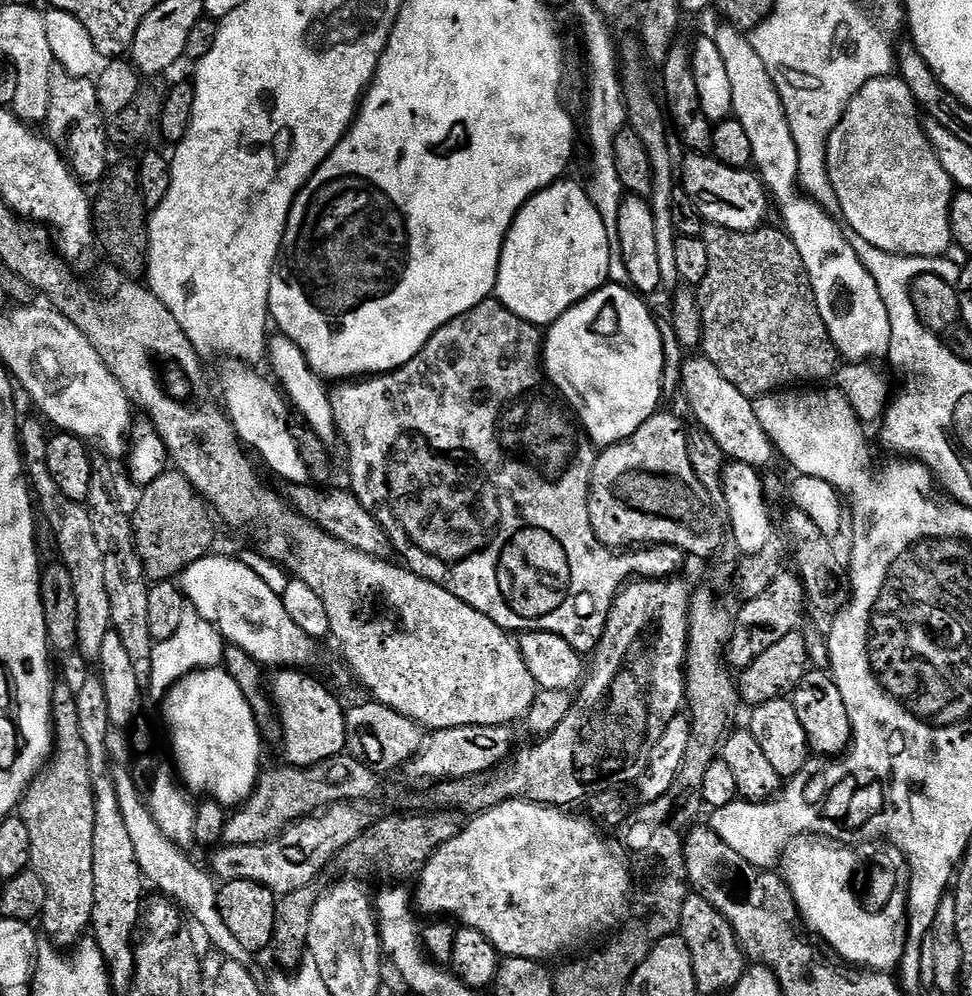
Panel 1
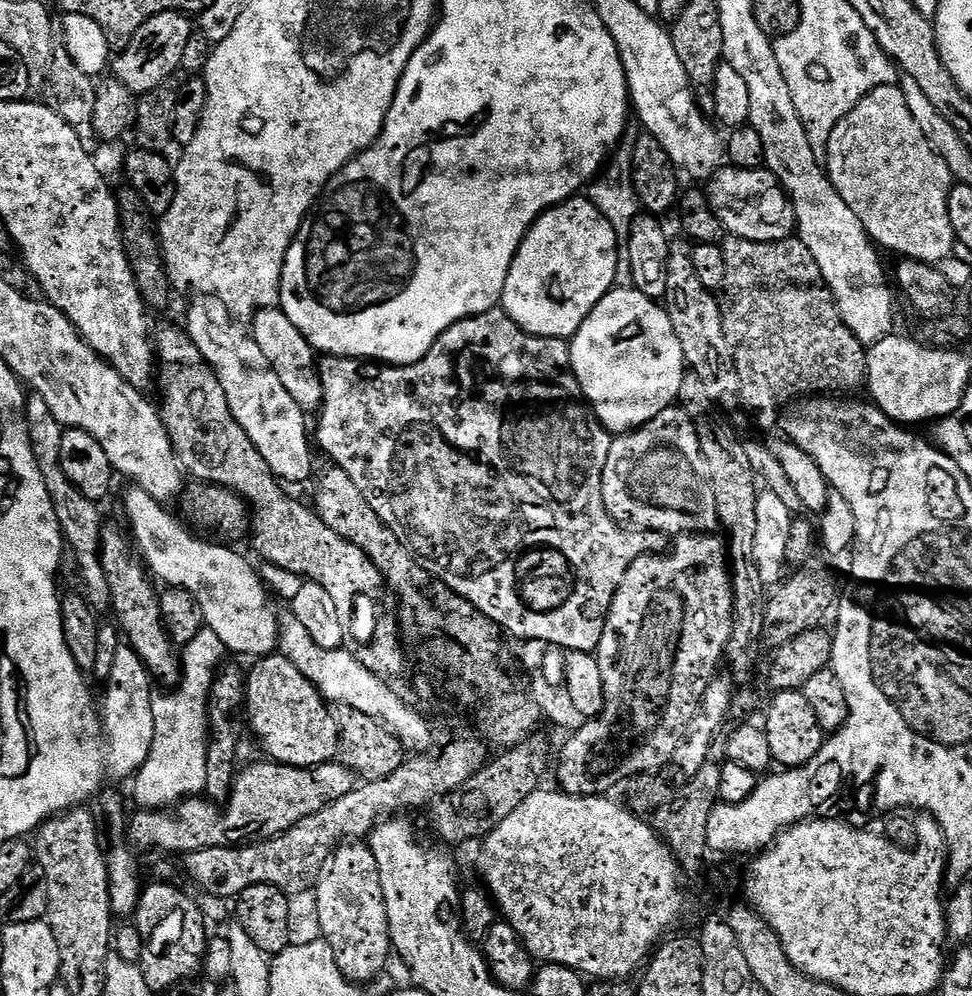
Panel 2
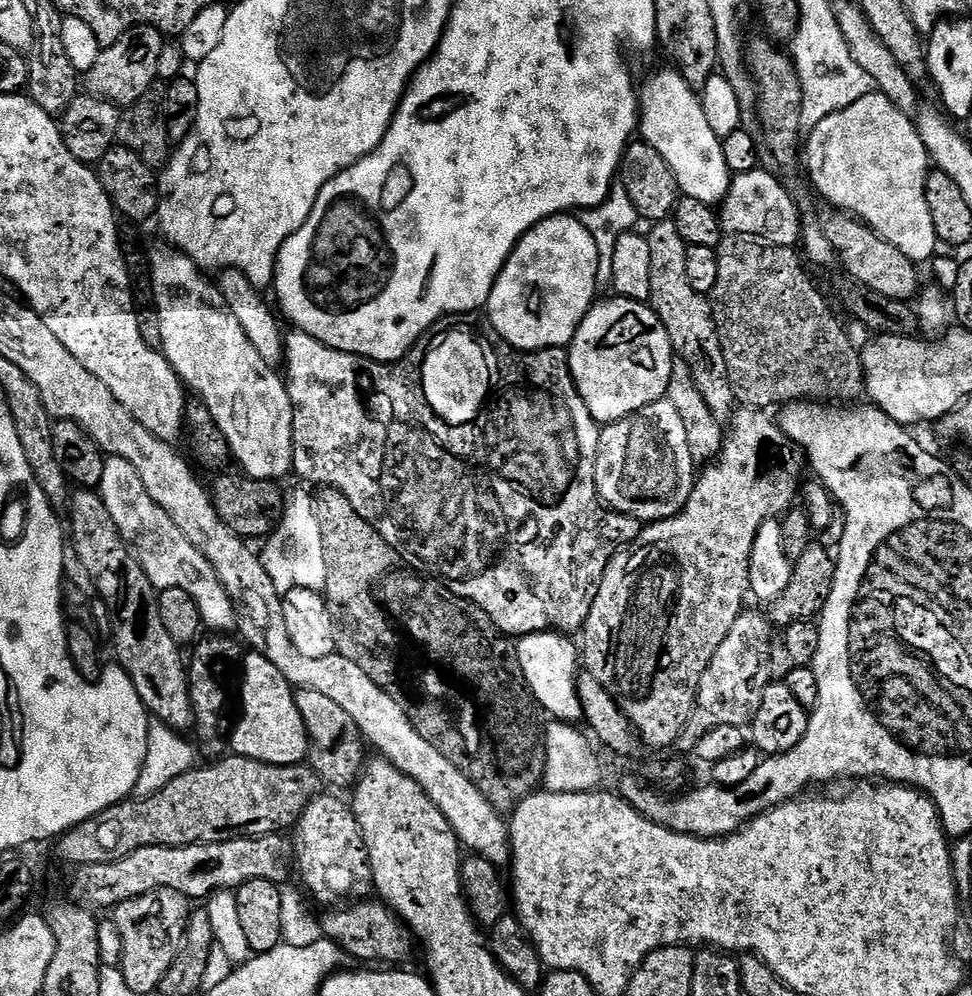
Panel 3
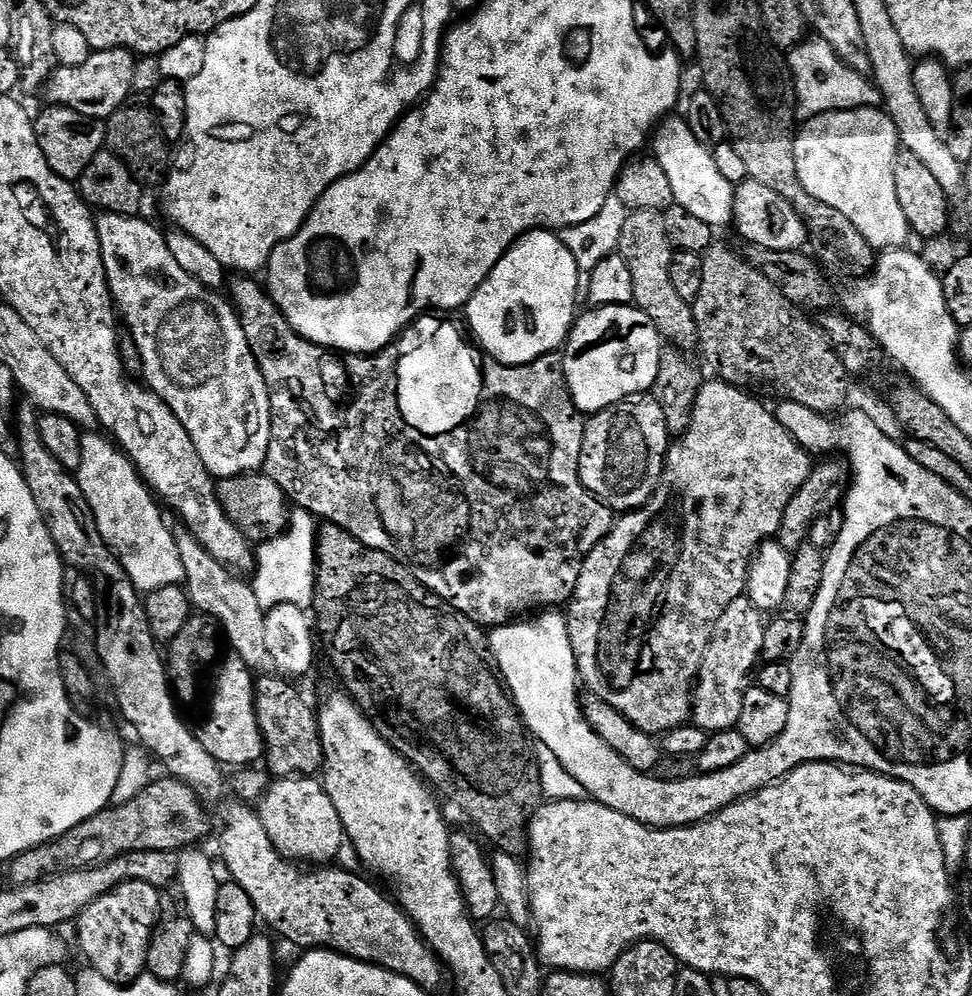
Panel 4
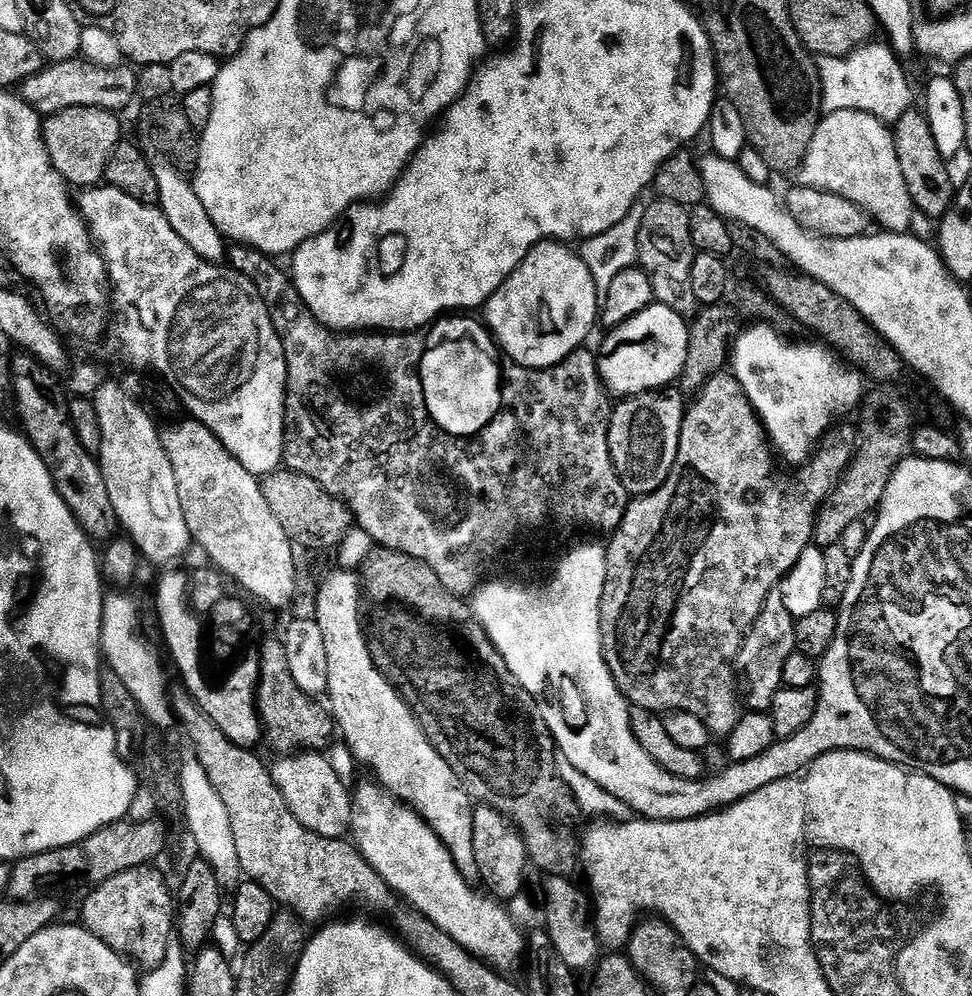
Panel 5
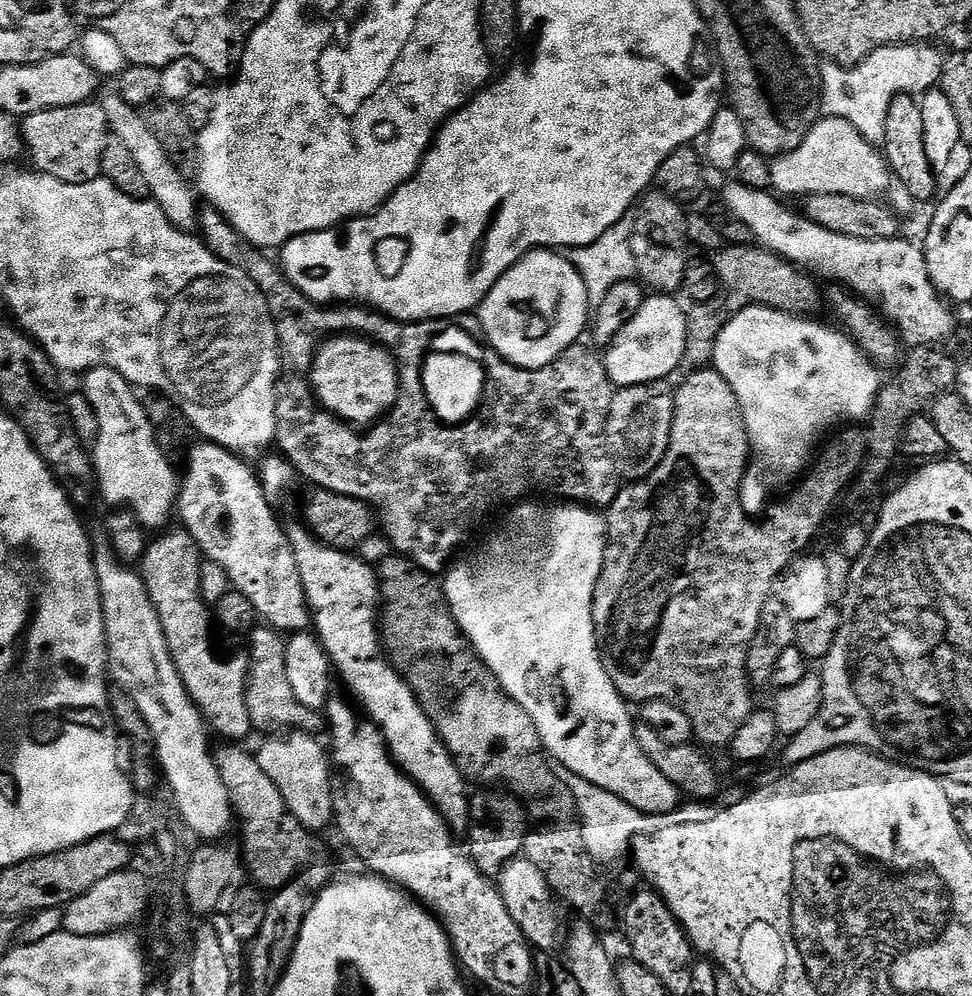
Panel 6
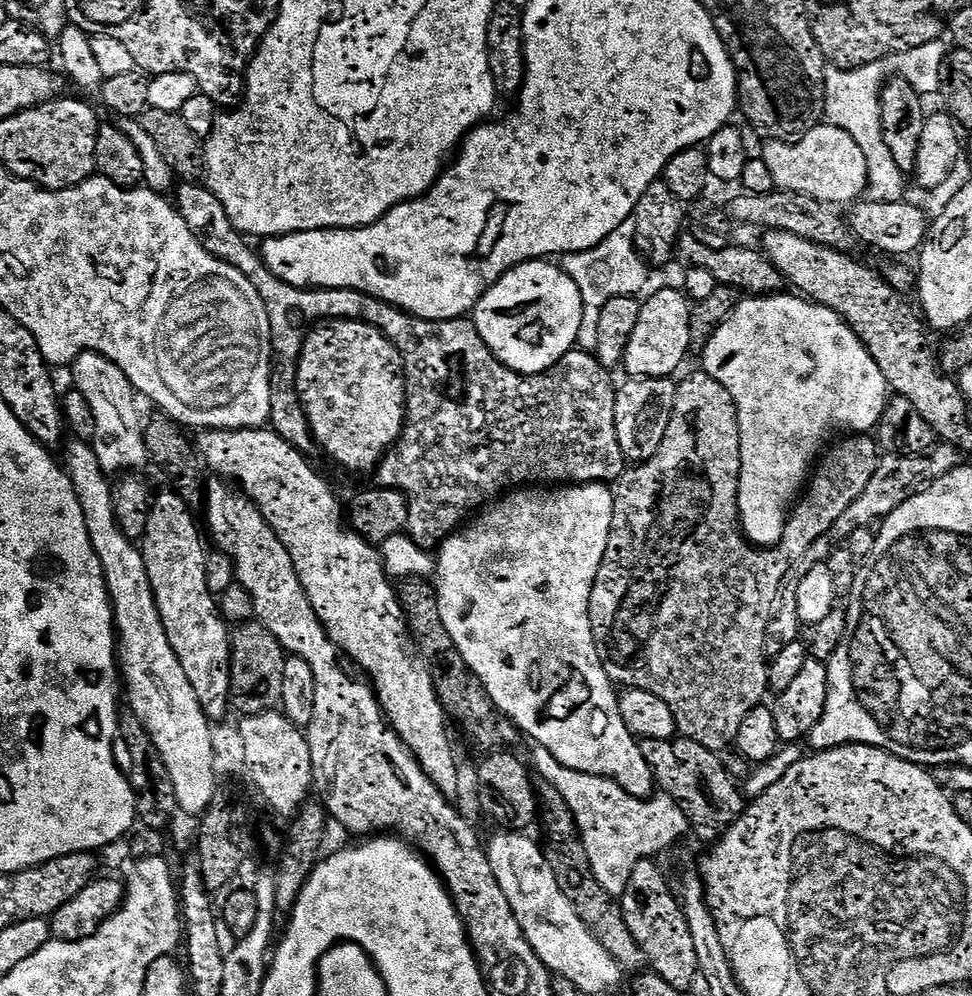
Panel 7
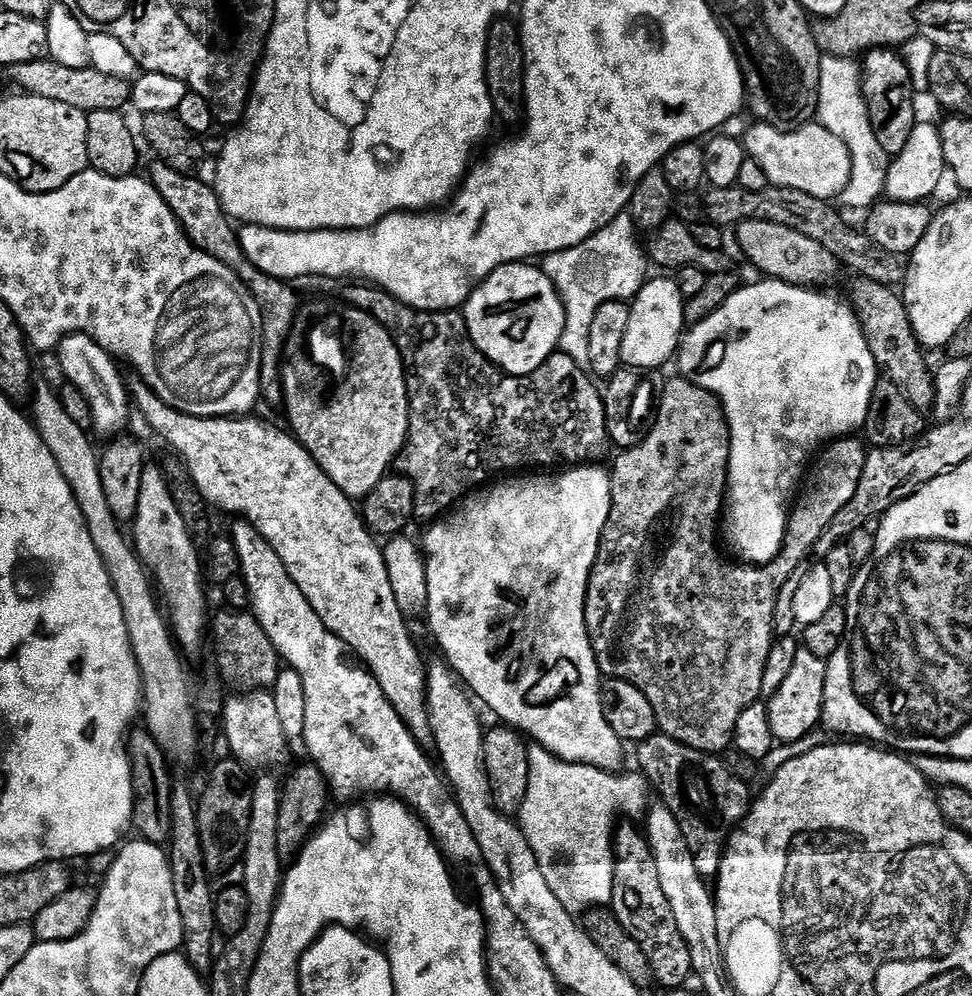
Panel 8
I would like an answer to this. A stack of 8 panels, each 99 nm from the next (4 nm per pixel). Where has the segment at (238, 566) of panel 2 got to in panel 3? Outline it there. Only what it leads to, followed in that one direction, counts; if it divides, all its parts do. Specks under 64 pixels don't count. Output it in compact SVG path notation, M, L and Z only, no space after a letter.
M108 456L98 491L122 538L140 559L152 585L158 590L181 588L193 596L205 629L210 628L208 630L216 634L231 633L231 628L235 629L238 624L237 605L228 596L211 562L184 537L178 526L174 526L170 514L150 498L138 470L134 470L126 458Z

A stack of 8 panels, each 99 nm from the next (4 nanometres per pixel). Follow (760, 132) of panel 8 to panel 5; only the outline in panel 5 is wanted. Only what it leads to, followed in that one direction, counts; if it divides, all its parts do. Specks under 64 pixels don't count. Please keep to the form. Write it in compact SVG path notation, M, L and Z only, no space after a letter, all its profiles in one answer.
M838 110L829 112L817 123L816 132L808 152L804 156L804 163L798 169L799 183L806 188L818 188L822 192L833 192L850 202L854 202L874 218L881 225L881 229L901 234L909 231L908 223L912 220L914 205L910 194L906 190L906 180L898 166L896 154L896 137L893 129L884 120L872 116L870 113L858 110Z

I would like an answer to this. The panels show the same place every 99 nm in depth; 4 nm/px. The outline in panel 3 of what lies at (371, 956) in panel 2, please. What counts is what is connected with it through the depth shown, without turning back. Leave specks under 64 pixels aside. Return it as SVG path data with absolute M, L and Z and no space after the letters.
M327 794L317 796L301 814L295 832L294 860L298 868L300 864L300 876L305 884L303 887L313 901L321 900L328 904L324 906L332 906L337 902L352 902L367 897L373 891L371 866L362 830L345 801L343 804L338 797Z

